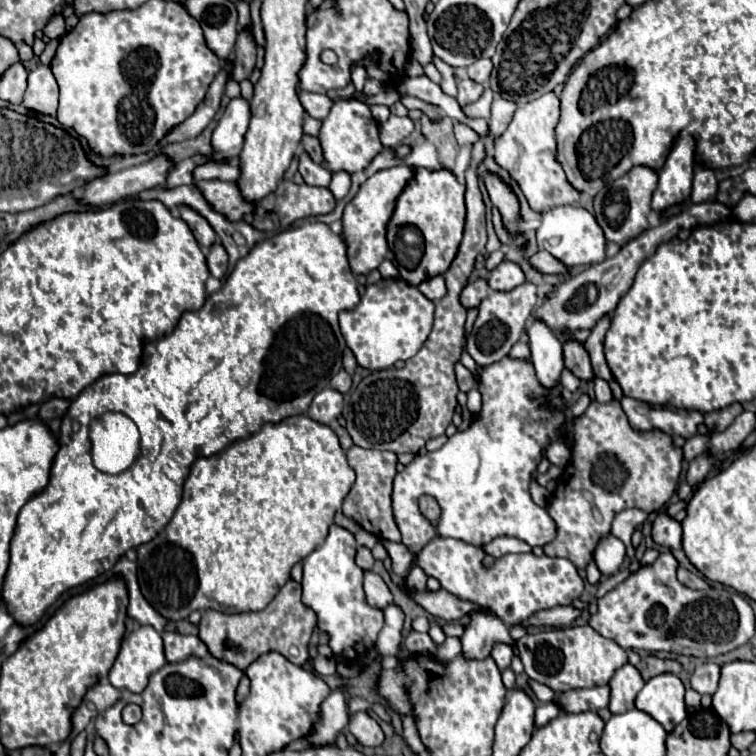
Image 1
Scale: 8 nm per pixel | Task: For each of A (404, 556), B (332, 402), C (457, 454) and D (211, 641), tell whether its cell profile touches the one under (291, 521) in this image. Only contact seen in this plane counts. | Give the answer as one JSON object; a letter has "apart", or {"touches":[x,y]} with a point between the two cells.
{"A":"apart","B":{"touches":[316,421]},"C":"apart","D":{"touches":[250,611]}}

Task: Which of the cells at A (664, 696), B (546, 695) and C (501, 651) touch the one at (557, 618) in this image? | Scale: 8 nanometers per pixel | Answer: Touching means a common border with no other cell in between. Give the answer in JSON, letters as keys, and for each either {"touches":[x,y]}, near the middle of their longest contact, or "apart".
{"A":"apart","B":"apart","C":"apart"}

